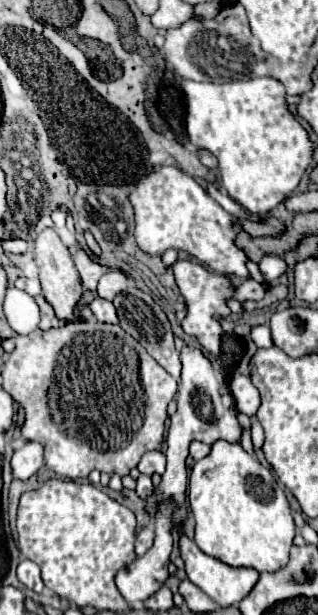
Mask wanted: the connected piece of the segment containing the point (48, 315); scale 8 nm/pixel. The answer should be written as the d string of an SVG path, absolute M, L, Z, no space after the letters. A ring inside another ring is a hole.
M36 296L36 304L40 306L40 314L42 314L42 322L40 322L40 330L48 330L48 328L52 328L52 324L54 324L54 310L52 310L52 306L46 302L46 298L44 296Z

